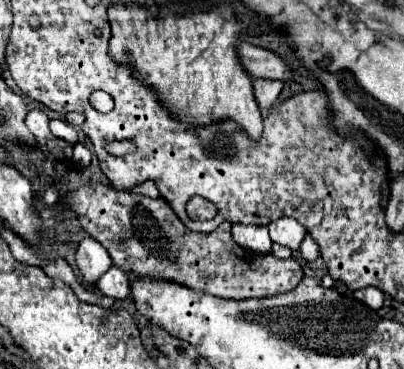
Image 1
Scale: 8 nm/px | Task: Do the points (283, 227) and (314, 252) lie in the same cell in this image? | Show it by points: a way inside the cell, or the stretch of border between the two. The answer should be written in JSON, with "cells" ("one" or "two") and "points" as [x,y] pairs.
{"cells":"two","points":[[299,250],[299,247],[302,245],[302,240],[304,240],[304,238],[308,235]]}

